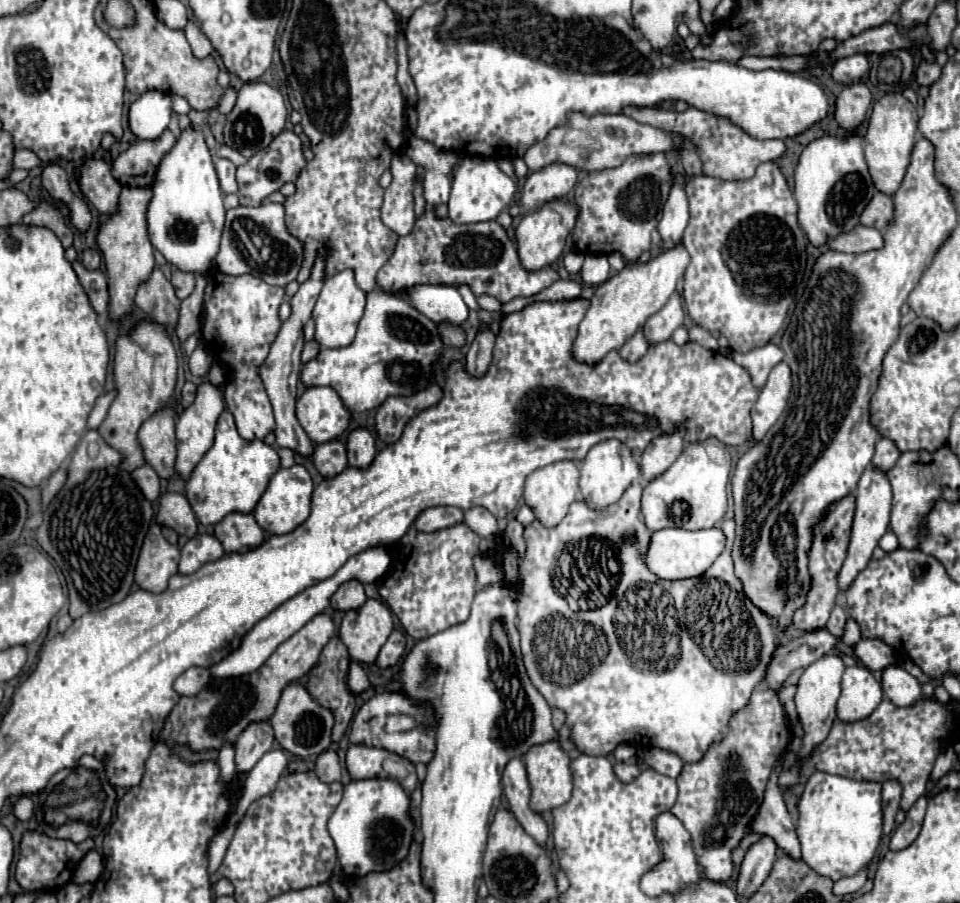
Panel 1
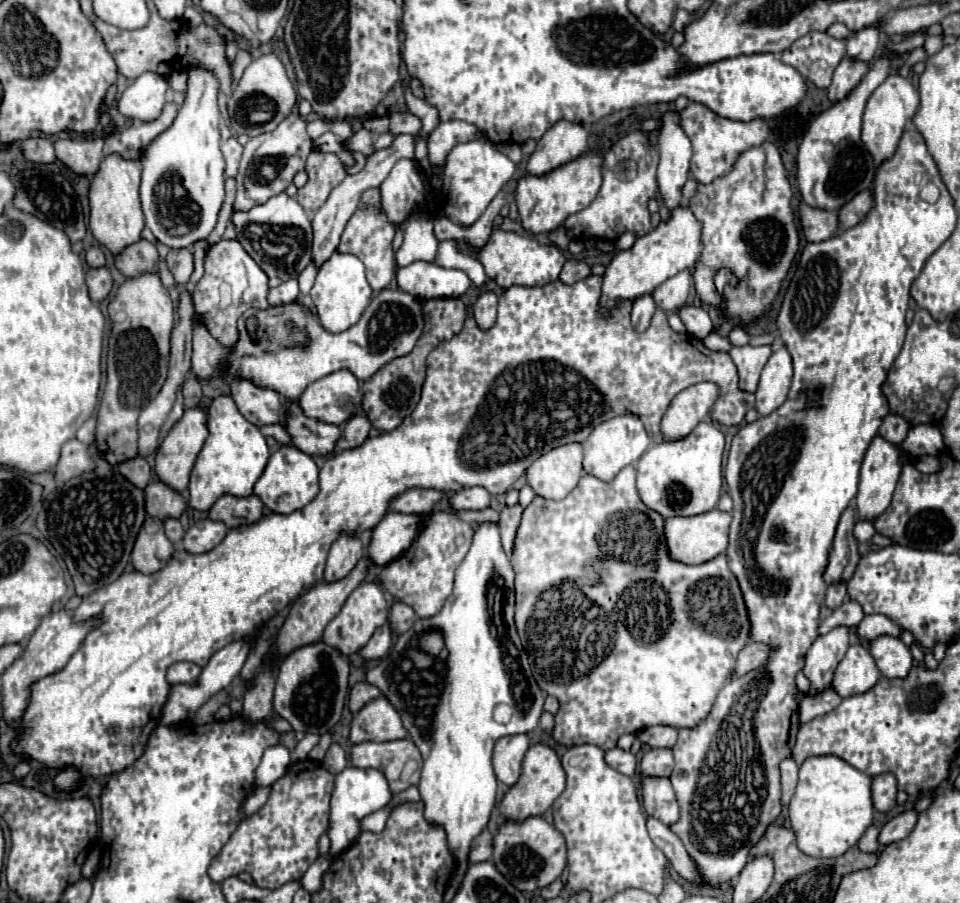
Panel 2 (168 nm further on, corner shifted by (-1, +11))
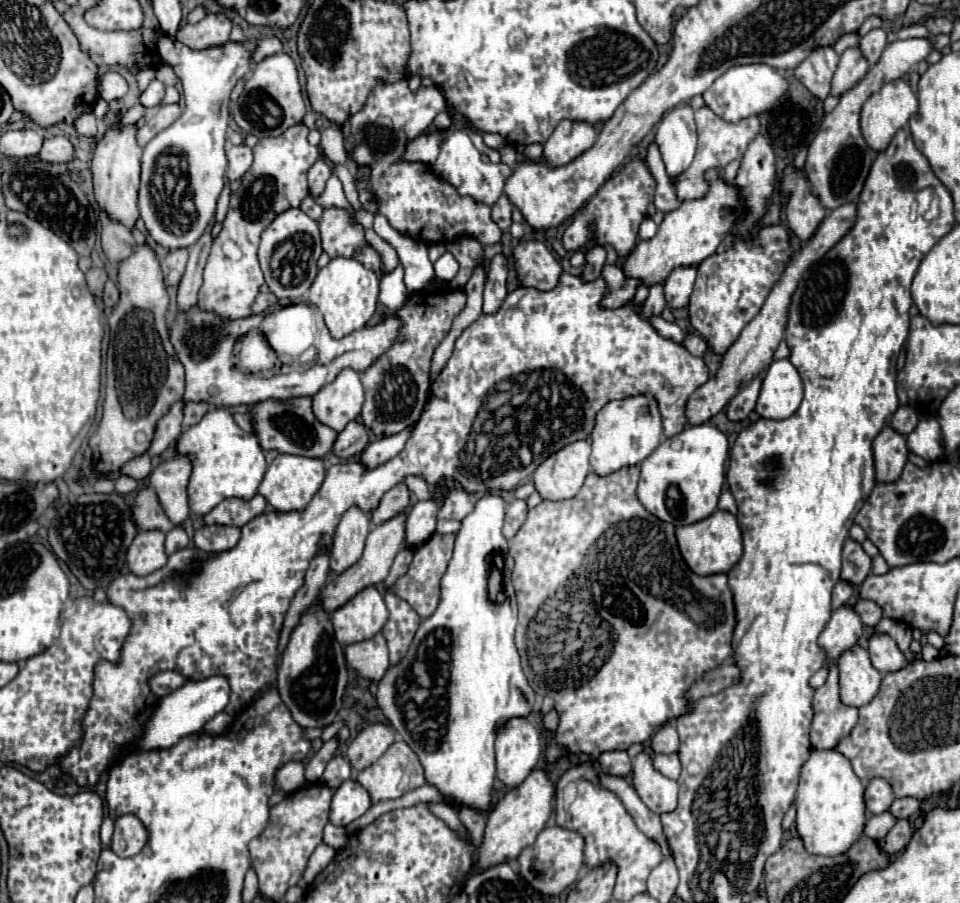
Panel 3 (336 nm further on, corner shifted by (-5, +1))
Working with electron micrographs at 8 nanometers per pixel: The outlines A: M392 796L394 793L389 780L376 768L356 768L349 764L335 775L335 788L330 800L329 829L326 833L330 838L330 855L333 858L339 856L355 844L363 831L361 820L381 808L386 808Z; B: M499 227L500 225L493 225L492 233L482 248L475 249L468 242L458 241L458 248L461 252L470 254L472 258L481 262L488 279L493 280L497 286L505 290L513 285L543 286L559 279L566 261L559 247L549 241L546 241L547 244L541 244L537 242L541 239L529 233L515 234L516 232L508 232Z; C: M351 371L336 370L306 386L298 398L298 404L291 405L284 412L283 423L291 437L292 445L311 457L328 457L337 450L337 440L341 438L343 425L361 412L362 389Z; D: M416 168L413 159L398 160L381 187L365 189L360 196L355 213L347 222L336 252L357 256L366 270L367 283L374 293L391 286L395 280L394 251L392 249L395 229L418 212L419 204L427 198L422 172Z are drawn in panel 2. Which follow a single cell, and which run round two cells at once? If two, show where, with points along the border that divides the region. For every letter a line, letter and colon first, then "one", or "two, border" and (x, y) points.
A: one
B: one
C: two, border (298, 404), (309, 417), (327, 423), (335, 423), (342, 427)
D: two, border (380, 187), (380, 204), (386, 213), (386, 217), (397, 226)

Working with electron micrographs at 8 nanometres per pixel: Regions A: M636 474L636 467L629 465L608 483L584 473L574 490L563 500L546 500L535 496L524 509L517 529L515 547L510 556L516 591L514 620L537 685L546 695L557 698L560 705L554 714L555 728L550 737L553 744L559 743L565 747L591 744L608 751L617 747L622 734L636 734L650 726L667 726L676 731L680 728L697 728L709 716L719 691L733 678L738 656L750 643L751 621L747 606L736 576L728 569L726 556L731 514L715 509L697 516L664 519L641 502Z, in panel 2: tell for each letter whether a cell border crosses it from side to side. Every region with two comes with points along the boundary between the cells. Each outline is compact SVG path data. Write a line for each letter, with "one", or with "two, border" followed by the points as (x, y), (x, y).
A: two, border (664, 519), (666, 549), (673, 560), (698, 564), (718, 553), (725, 553)

